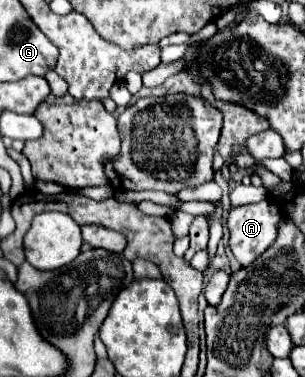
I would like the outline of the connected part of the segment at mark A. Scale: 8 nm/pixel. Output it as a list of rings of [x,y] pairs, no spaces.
[[[271,197],[255,205],[239,205],[229,209],[229,247],[241,267],[251,265],[275,241],[281,217],[283,211]]]

